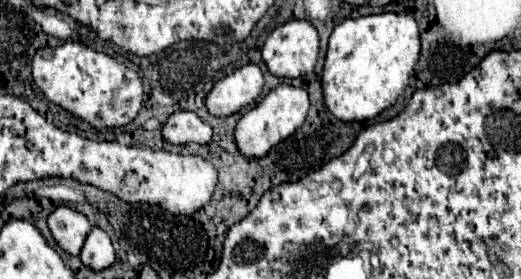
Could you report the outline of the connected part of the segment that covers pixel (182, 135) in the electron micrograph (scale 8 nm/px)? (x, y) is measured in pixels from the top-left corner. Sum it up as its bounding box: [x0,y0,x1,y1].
[162,110,212,144]

